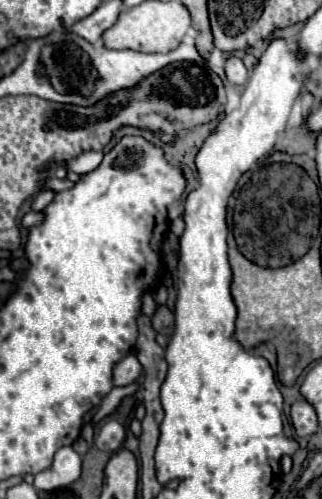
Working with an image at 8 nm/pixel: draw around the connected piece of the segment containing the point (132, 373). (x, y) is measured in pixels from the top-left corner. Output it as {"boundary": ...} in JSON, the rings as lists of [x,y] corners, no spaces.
{"boundary":[[[129,353],[123,361],[119,361],[119,365],[115,365],[115,369],[113,369],[113,383],[117,387],[129,385],[141,375],[141,371],[143,371],[143,367],[141,367],[139,359],[135,357],[135,353]]]}

